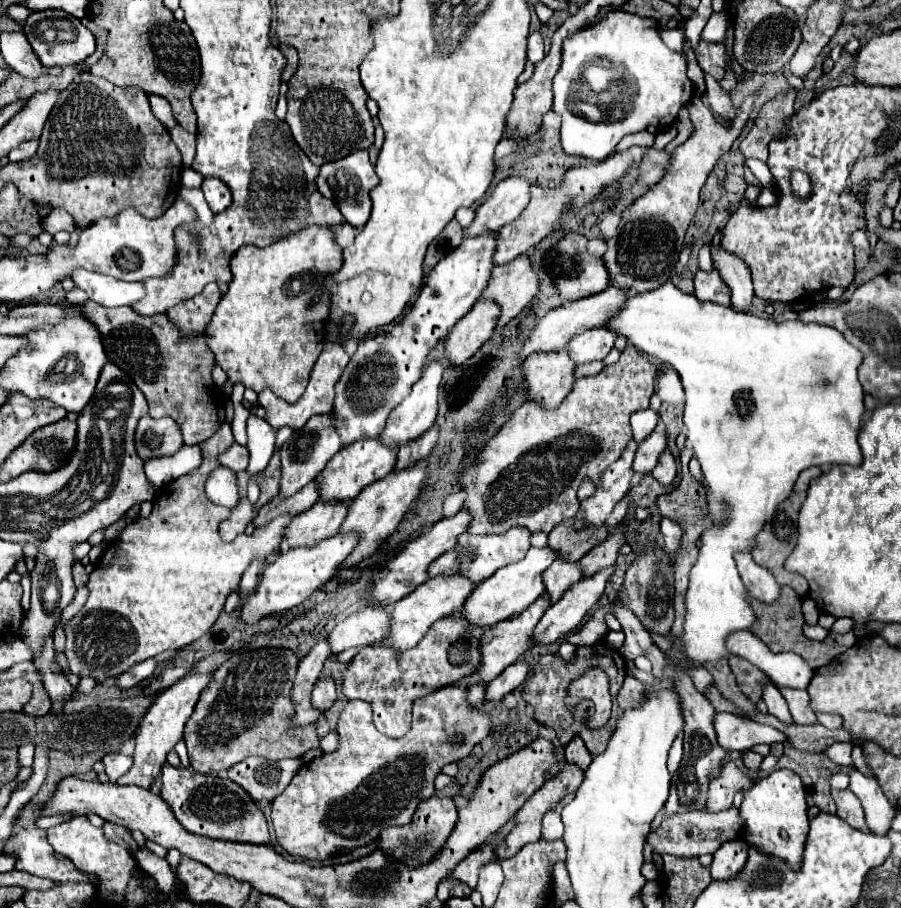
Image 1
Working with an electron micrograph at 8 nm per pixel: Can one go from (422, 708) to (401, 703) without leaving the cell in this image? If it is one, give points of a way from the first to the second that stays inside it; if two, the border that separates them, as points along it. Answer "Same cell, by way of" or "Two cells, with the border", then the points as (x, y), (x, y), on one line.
Two cells, with the border (407, 733), (412, 725), (413, 701), (415, 701), (415, 699), (425, 697), (425, 695), (430, 695), (431, 693), (437, 692), (439, 689), (442, 689)

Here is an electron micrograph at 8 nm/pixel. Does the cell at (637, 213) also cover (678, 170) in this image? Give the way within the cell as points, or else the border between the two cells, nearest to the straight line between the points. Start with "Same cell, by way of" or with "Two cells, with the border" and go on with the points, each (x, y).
Same cell, by way of (659, 190)

